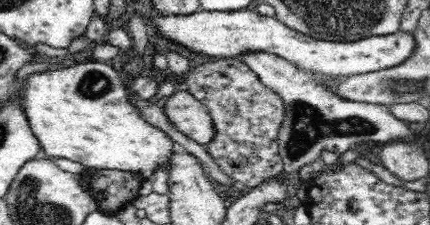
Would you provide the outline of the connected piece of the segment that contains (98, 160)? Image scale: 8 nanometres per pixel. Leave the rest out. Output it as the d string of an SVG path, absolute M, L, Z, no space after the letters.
M101 60L79 63L63 69L35 73L24 82L21 107L29 119L33 135L49 158L68 158L81 162L87 169L138 172L145 180L153 179L157 168L165 166L169 172L169 158L173 156L173 140L165 131L147 123L139 109L131 105L128 90L120 72Z

